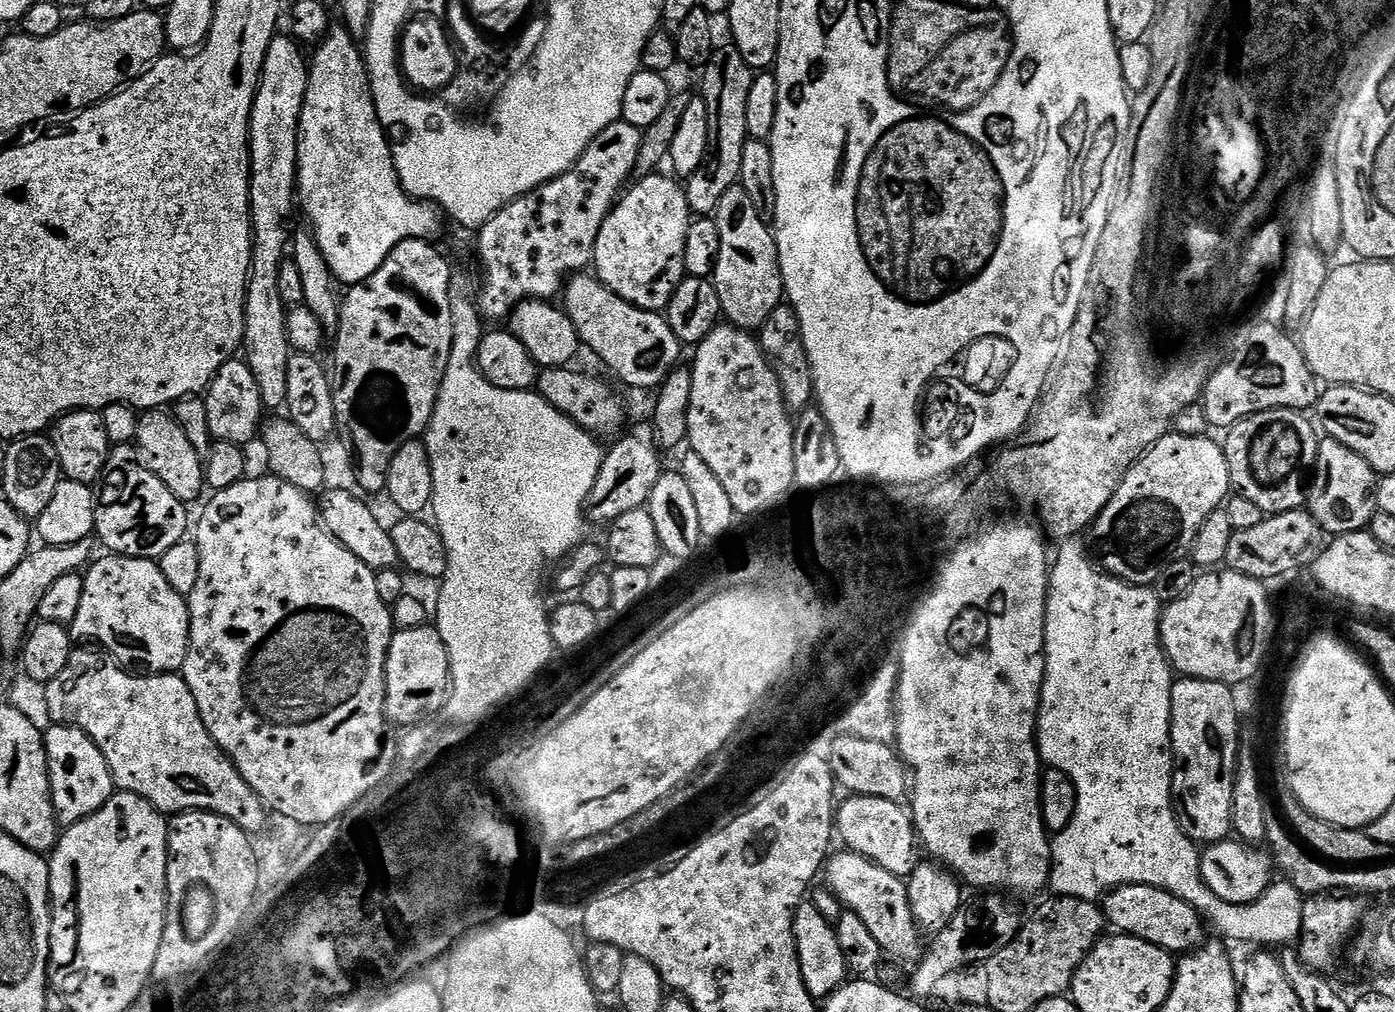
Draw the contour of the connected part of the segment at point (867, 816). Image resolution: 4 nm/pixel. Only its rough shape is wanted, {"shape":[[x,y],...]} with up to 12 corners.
{"shape":[[849,795],[834,812],[839,843],[895,876],[921,859],[903,803]]}

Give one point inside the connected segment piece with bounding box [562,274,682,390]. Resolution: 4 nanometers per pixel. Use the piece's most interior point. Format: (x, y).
(638, 346)

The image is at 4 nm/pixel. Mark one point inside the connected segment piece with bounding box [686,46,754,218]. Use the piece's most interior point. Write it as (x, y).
(727, 77)

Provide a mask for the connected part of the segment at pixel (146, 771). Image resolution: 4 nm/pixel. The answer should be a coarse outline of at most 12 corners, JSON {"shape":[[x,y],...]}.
{"shape":[[73,651],[53,721],[115,787],[253,830],[266,805],[180,674]]}

